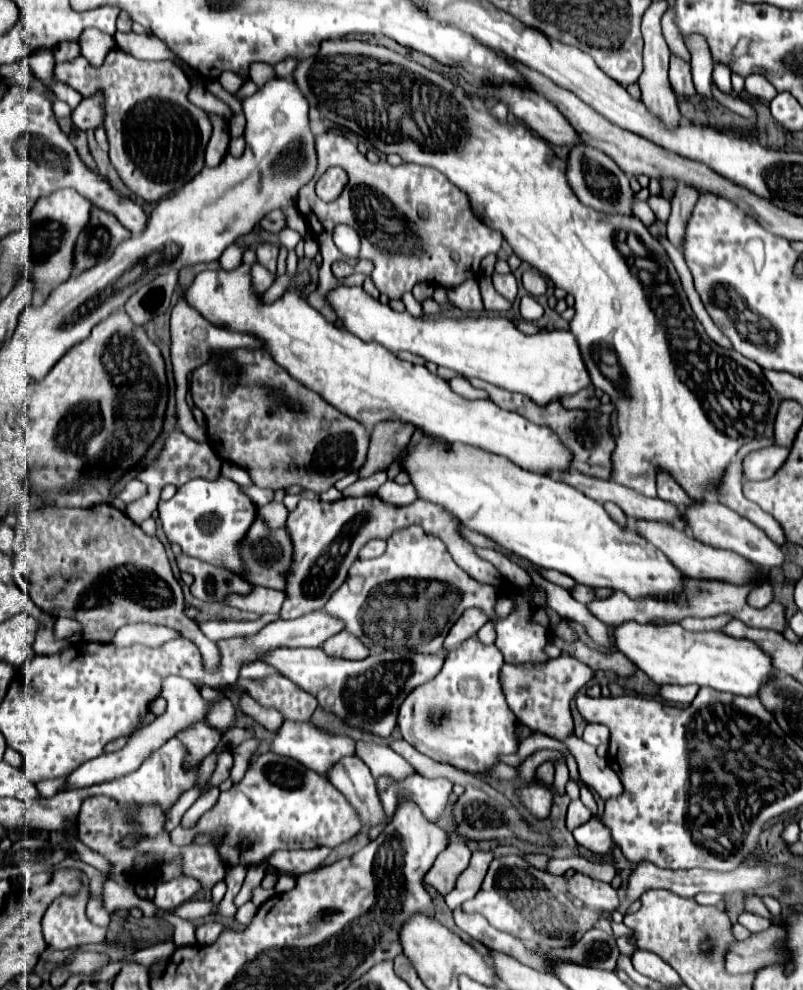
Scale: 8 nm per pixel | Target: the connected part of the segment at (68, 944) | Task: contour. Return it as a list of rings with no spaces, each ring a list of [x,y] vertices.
[[[83,886],[77,896],[61,896],[43,916],[45,942],[55,950],[79,948],[85,944],[105,942],[107,928],[93,926],[85,916],[87,888]]]

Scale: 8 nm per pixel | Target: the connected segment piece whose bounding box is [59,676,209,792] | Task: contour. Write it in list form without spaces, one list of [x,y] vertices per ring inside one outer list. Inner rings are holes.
[[[169,676],[165,682],[163,682],[163,694],[161,694],[169,708],[167,708],[167,714],[161,716],[161,718],[155,718],[153,724],[147,724],[145,728],[137,730],[129,740],[127,744],[117,750],[117,752],[111,752],[111,754],[101,754],[93,760],[87,760],[85,764],[81,764],[75,772],[71,772],[65,780],[65,784],[61,786],[59,792],[63,790],[77,790],[77,788],[87,788],[87,786],[93,786],[93,784],[103,784],[103,782],[111,782],[115,778],[121,778],[125,776],[127,772],[135,772],[155,750],[159,750],[167,740],[175,738],[177,734],[181,734],[183,730],[187,730],[191,724],[197,724],[197,722],[205,722],[207,720],[207,714],[209,714],[209,702],[199,694],[199,690],[185,678],[179,678],[179,676]]]

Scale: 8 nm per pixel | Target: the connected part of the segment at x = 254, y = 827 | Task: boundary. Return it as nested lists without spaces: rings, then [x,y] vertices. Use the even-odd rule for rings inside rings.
[[[275,752],[261,754],[249,764],[245,778],[219,796],[215,808],[205,812],[193,830],[177,826],[171,832],[175,846],[185,846],[197,832],[217,832],[215,846],[229,866],[253,866],[277,850],[335,848],[361,830],[359,816],[347,798],[323,776],[293,758]],[[227,826],[227,832],[221,832]]]

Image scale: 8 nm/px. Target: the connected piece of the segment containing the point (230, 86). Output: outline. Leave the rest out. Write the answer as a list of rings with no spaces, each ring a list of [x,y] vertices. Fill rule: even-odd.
[[[225,72],[223,76],[219,76],[219,82],[221,82],[221,86],[223,86],[227,92],[231,92],[231,94],[235,94],[235,90],[239,90],[239,88],[243,86],[243,78],[239,78],[239,76],[233,74],[233,72]]]

